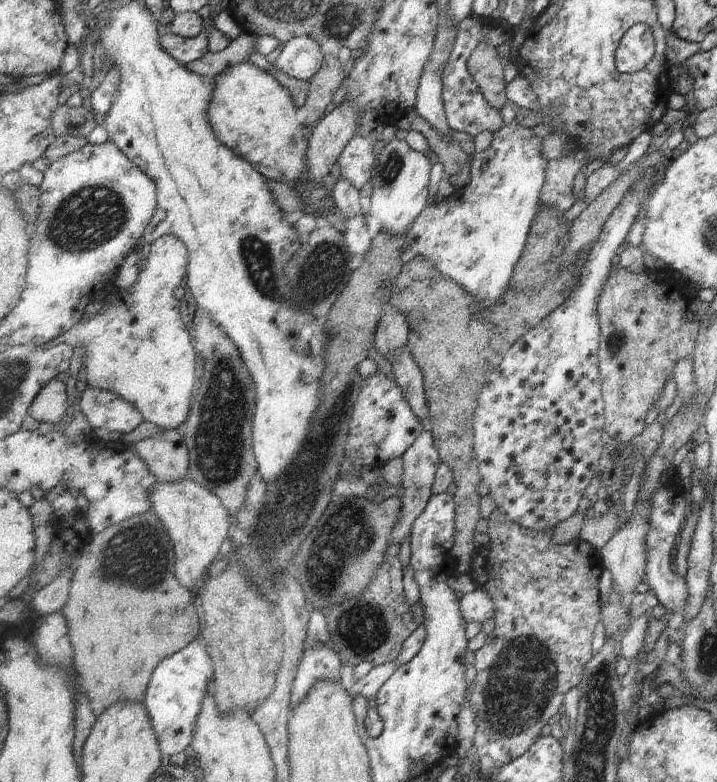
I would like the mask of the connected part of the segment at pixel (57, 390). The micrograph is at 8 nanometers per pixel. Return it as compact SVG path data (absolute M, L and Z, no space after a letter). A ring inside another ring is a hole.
M54 379L46 385L37 396L32 408L32 416L41 422L61 426L62 416L68 412L71 406L70 396L68 396L68 386L60 379Z

